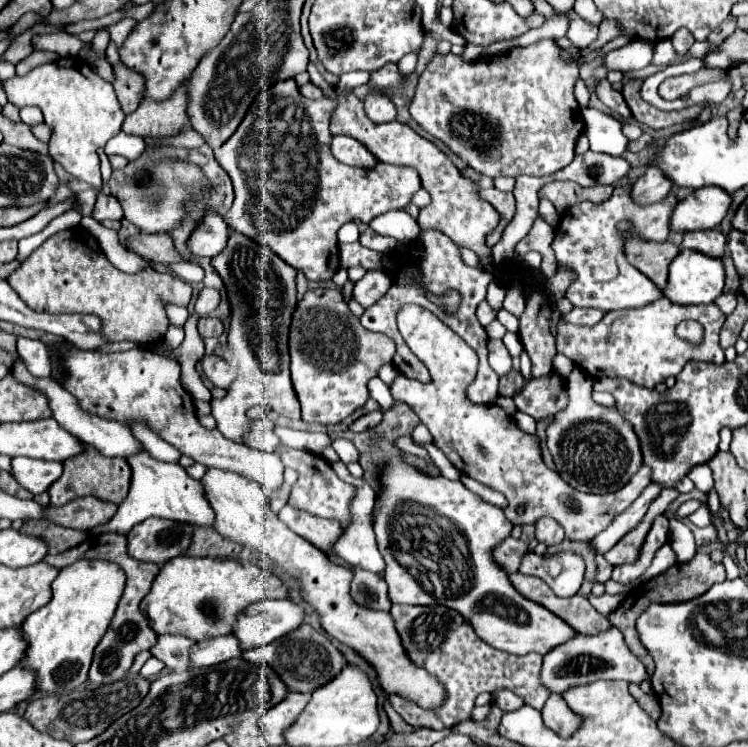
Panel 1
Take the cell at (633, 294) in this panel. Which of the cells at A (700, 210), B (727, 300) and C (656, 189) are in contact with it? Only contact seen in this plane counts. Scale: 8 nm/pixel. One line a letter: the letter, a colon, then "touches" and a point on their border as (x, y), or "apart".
A: touches (670, 216)
B: apart
C: touches (644, 205)

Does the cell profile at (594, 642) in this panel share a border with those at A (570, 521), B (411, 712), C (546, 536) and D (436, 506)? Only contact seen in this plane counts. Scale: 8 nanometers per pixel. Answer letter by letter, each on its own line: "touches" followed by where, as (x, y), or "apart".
A: apart
B: touches (538, 677)
C: apart
D: touches (560, 644)

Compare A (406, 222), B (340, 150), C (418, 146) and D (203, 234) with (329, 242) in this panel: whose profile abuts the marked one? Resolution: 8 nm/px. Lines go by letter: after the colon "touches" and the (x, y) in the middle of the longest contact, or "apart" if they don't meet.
A: touches (385, 212)
B: touches (344, 162)
C: touches (404, 167)
D: touches (224, 221)

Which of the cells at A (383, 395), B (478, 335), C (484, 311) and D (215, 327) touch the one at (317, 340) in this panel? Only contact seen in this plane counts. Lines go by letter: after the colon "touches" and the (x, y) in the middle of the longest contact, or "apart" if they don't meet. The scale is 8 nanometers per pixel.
A: touches (367, 383)
B: touches (393, 340)
C: apart
D: apart

